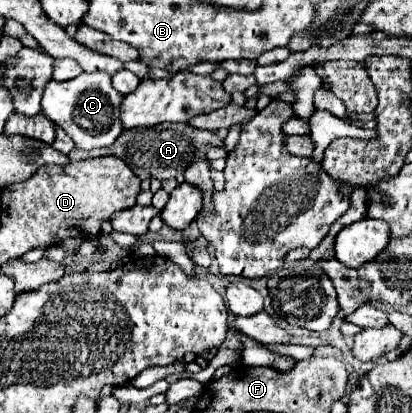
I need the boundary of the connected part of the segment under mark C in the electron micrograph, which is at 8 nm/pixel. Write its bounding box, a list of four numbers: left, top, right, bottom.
[41,70,123,150]

